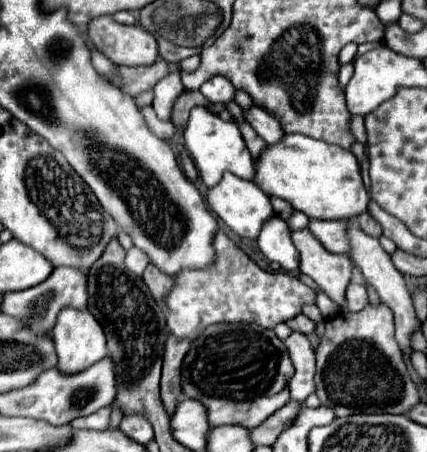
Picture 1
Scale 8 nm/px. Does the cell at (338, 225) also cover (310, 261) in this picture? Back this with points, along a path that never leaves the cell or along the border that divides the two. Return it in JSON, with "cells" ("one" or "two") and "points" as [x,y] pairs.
{"cells":"two","points":[[307,227],[310,235],[317,238],[325,250],[328,250],[331,254],[346,254]]}

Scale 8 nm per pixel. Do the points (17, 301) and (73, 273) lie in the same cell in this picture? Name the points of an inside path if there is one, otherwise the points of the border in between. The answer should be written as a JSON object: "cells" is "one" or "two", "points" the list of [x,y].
{"cells":"one","points":[[45,287]]}

